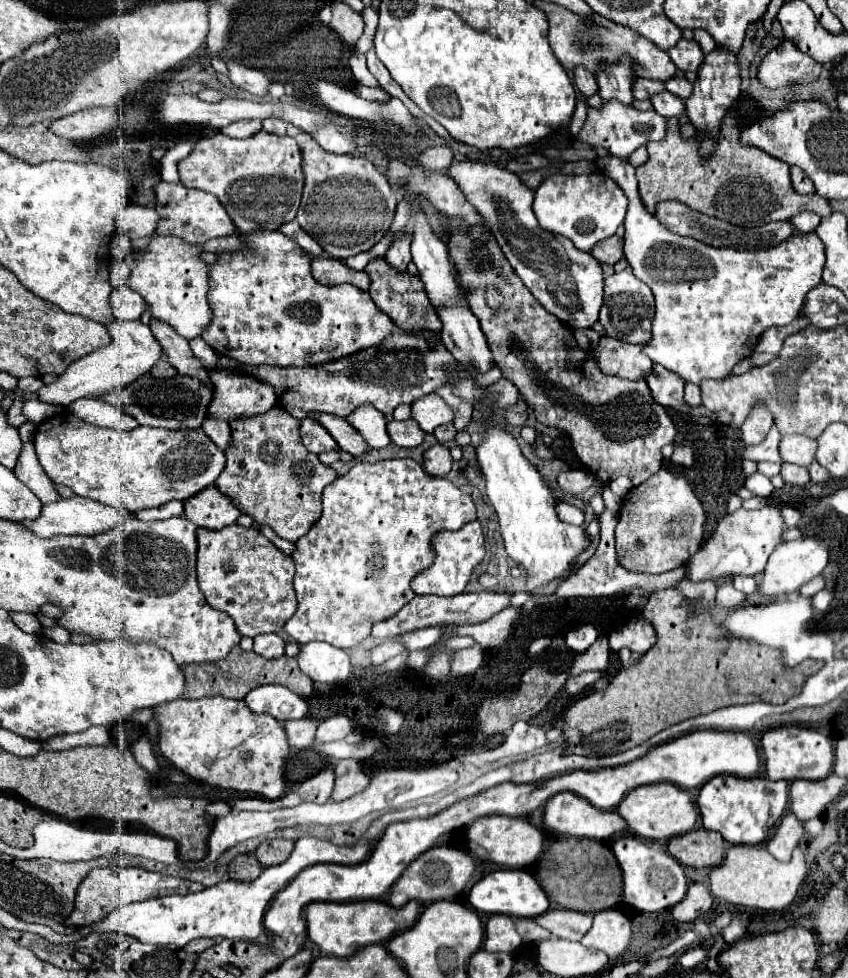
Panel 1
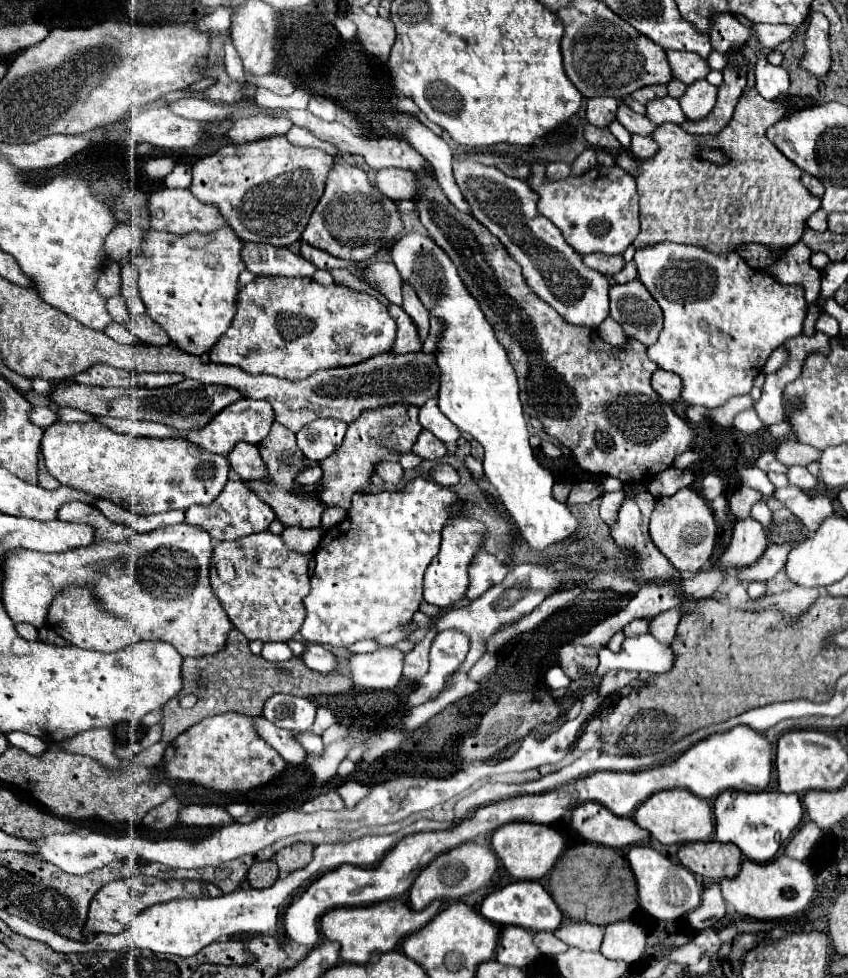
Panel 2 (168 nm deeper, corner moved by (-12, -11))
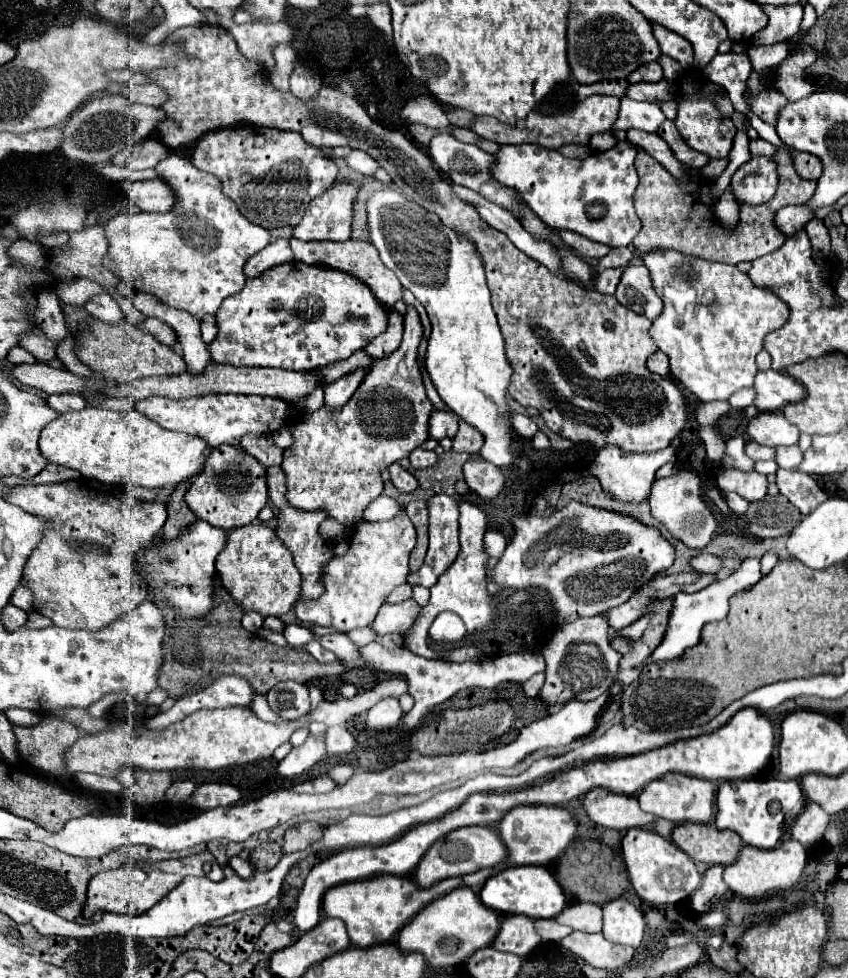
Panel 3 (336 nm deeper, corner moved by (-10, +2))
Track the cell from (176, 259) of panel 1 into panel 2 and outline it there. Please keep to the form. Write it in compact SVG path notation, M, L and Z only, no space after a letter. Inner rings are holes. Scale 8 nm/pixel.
M151 229L145 237L145 241L139 245L139 255L133 257L133 263L139 273L139 293L145 303L147 315L163 327L163 331L169 335L171 343L179 349L201 355L215 347L215 343L225 335L225 331L231 327L233 315L235 315L235 299L239 291L239 273L245 269L241 261L241 239L231 229L219 229L211 235L171 235L163 231Z

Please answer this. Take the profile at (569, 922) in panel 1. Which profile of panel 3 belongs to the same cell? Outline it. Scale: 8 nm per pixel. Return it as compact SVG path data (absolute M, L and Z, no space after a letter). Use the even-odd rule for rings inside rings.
M575 902L563 908L563 912L555 918L559 924L571 926L581 932L601 932L601 904L593 902Z

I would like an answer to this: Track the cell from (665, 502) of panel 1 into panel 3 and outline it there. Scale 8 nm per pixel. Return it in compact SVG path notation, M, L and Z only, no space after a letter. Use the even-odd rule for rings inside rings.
M679 470L677 474L669 476L669 478L659 478L653 482L651 488L651 514L661 520L667 530L671 532L673 538L681 540L685 546L701 550L709 544L717 522L713 518L713 514L709 512L709 508L705 506L705 502L701 500L701 490L699 490L699 478L689 472L689 470Z

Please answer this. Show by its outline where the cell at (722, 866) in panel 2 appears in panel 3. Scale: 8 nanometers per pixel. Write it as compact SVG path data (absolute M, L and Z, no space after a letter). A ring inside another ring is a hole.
M679 824L673 830L673 842L695 862L709 866L727 866L735 862L743 846L741 838L731 830L719 830L713 824Z

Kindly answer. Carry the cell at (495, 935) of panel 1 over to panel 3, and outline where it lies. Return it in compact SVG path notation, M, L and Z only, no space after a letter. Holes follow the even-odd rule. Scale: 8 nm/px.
M507 916L493 942L493 948L501 952L511 952L517 956L527 956L539 942L541 942L541 936L535 932L531 918Z

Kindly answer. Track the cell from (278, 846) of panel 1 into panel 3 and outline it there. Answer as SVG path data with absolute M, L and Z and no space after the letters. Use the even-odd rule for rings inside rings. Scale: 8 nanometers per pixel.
M301 822L297 826L291 826L285 832L285 846L283 852L297 852L313 842L317 842L323 836L323 828L317 822Z

